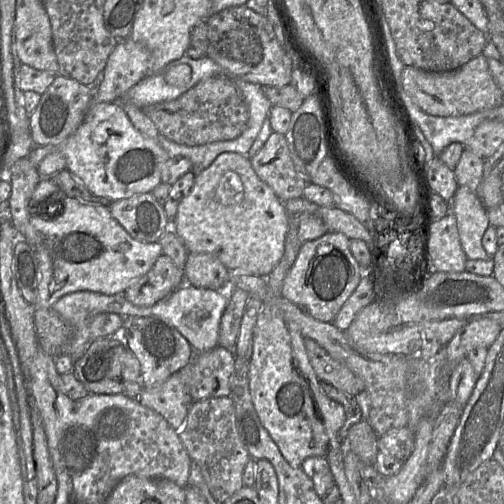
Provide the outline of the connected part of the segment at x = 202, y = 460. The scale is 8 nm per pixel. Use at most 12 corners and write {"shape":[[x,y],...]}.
{"shape":[[229,396],[193,401],[178,436],[216,501],[250,455]]}

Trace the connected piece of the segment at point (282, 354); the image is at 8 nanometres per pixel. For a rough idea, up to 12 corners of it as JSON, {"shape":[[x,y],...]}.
{"shape":[[289,216],[284,254],[253,330],[248,371],[259,420],[300,468],[328,437],[296,370],[279,310],[302,244]]}

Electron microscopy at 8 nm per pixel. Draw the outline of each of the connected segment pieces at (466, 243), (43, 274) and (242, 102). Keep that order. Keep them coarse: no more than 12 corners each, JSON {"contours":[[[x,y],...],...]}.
{"contours":[[[459,186],[450,204],[468,260],[488,260],[488,211],[476,190]],[[65,196],[32,215],[36,308],[123,293],[163,254],[109,206]],[[211,76],[141,108],[185,146],[233,140],[249,118],[241,90]]]}

